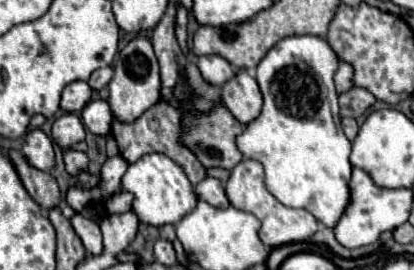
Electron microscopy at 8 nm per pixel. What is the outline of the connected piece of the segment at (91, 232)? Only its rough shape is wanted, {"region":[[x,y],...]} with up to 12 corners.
{"region":[[76,212],[70,218],[90,254],[104,250],[99,224]]}

